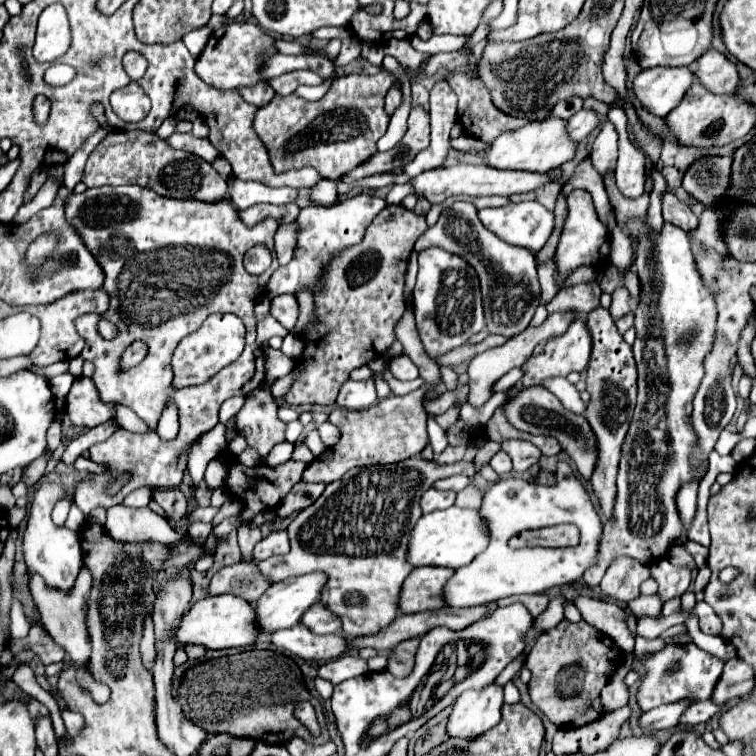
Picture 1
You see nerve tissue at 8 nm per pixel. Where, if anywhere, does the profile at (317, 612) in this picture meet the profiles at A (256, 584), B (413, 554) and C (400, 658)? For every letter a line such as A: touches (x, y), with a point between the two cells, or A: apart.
A: apart
B: apart
C: apart

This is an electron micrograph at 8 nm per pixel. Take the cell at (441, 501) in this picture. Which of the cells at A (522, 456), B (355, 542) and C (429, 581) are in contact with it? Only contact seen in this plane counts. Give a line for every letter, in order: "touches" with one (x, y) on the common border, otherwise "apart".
A: apart
B: touches (420, 499)
C: apart

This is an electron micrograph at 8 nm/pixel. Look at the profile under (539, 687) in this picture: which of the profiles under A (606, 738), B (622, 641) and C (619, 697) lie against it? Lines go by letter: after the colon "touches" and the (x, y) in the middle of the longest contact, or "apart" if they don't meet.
A: touches (583, 724)
B: touches (606, 636)
C: touches (606, 684)

